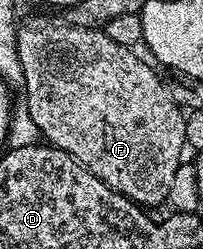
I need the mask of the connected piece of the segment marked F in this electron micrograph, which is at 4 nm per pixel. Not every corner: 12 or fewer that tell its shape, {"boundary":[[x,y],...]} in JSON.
{"boundary":[[103,28],[16,30],[28,118],[141,207],[186,153],[169,86]]}

